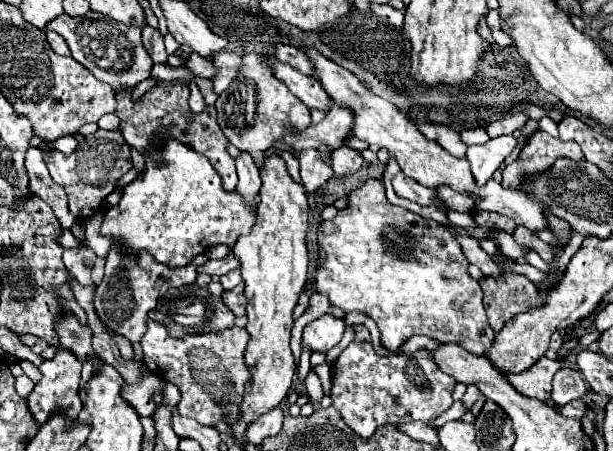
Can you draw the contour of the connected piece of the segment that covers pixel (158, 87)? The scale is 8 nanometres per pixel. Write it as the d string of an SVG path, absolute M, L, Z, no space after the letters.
M155 84L153 88L149 88L139 100L133 98L133 88L119 88L115 92L115 100L117 100L117 118L121 120L119 130L123 134L123 138L127 140L129 146L135 146L139 152L143 152L145 148L153 148L157 146L161 140L151 140L153 132L163 126L165 128L165 136L177 136L177 140L191 144L191 148L195 148L197 152L205 154L215 170L219 172L221 180L225 182L225 188L233 190L237 186L237 172L235 172L235 162L233 158L227 154L225 146L227 140L217 124L217 114L215 114L215 106L205 106L205 110L201 114L193 114L187 106L187 98L189 98L189 88L175 84L175 86L163 86L163 84Z

